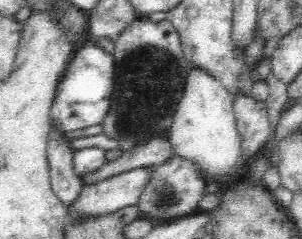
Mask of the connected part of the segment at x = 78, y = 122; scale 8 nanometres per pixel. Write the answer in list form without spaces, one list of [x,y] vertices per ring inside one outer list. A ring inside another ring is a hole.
[[[94,45],[76,49],[57,84],[51,112],[49,112],[51,127],[57,127],[59,131],[71,132],[93,124],[101,124],[109,110],[114,86],[113,55]]]

